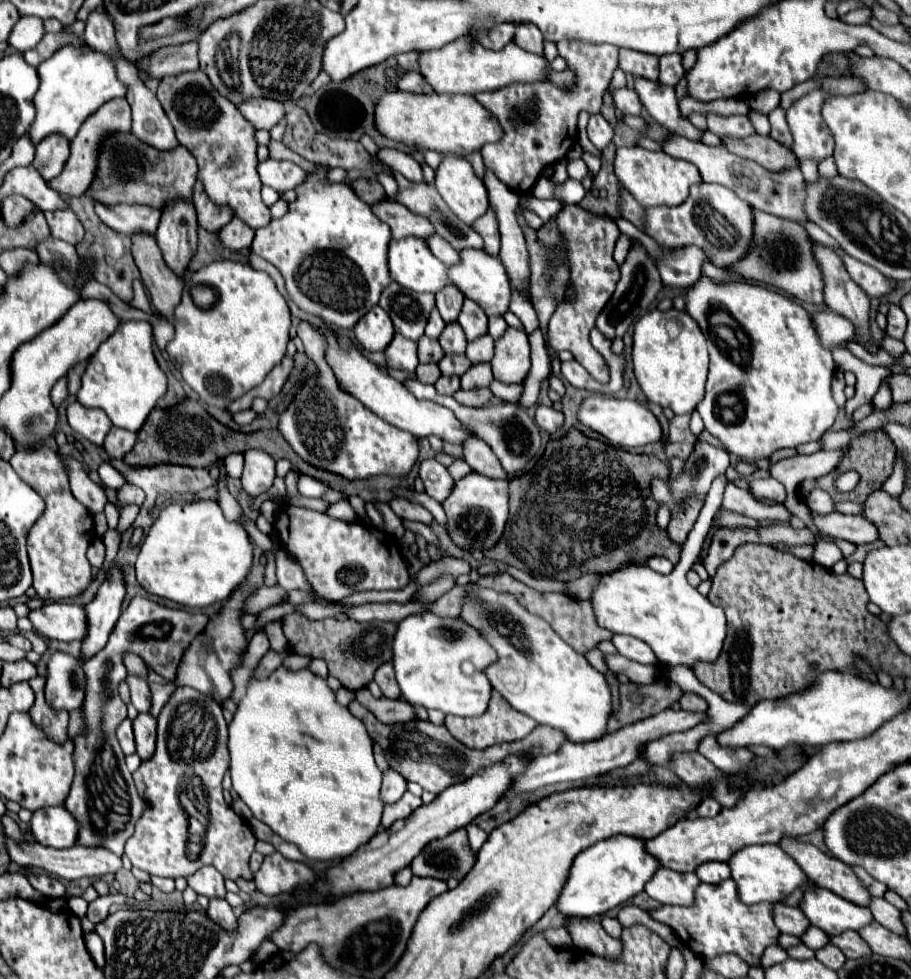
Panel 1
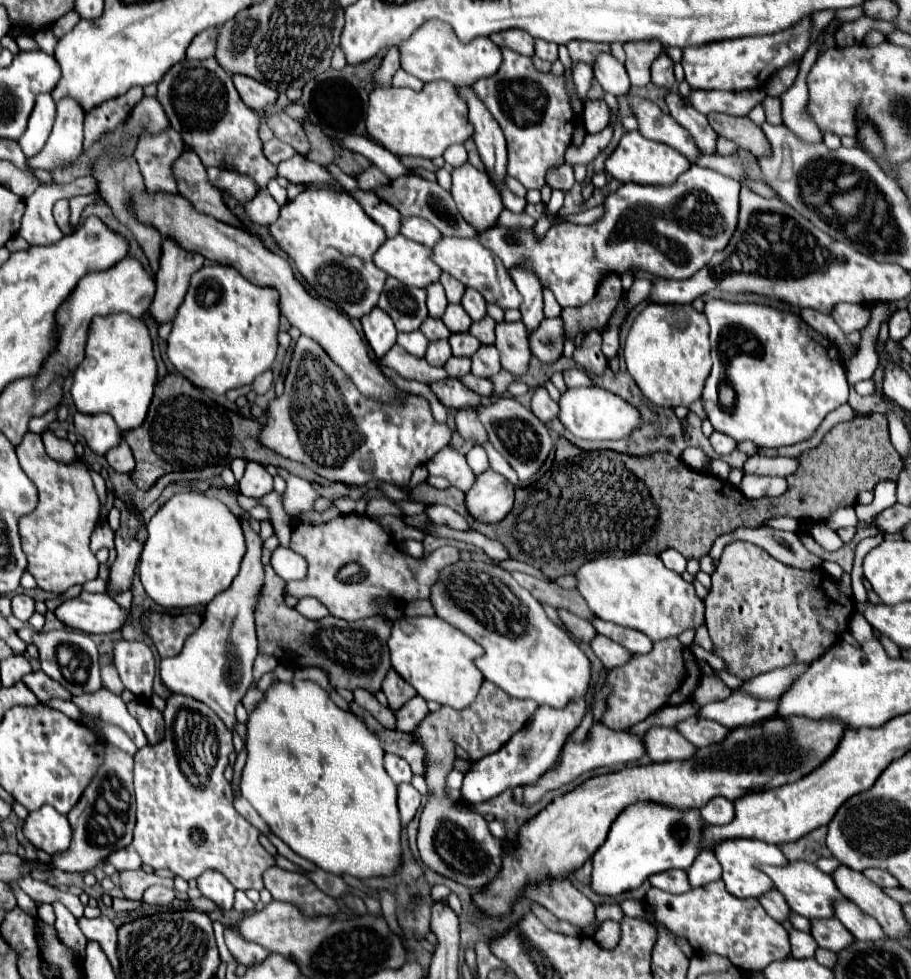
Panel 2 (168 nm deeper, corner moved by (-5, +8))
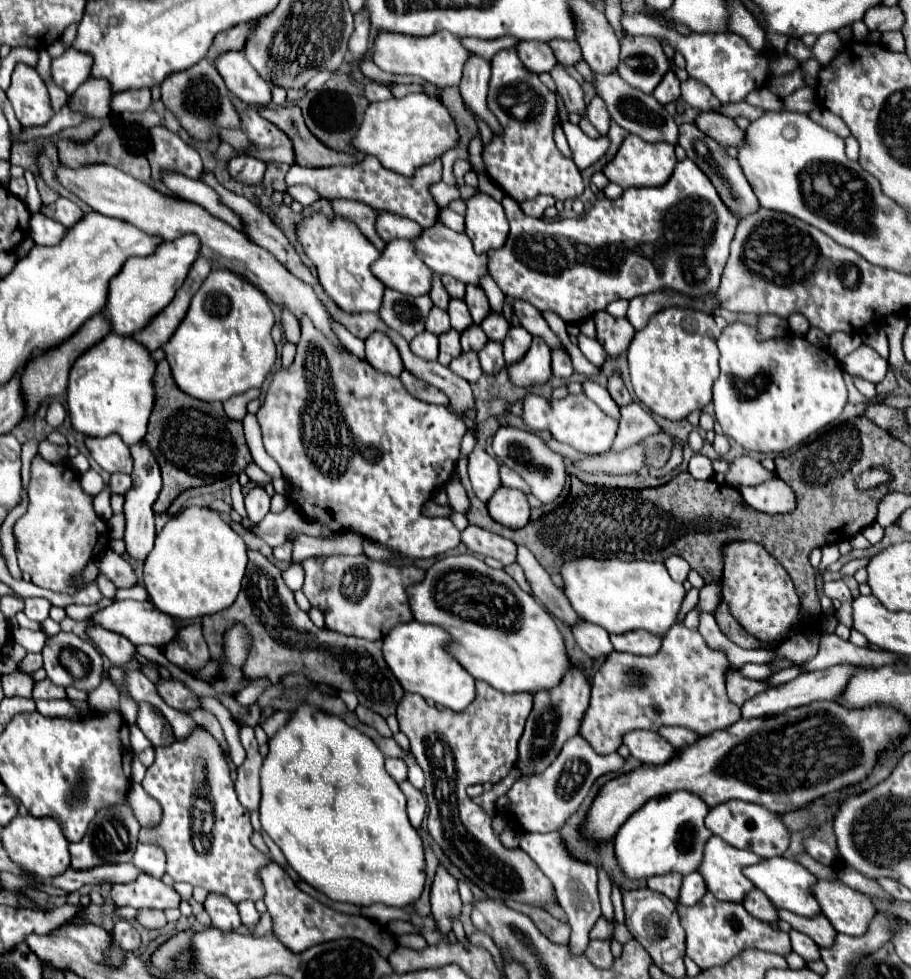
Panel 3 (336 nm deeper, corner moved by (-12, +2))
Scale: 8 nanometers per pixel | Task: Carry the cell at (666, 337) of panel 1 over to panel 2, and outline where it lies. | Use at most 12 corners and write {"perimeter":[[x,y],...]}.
{"perimeter":[[649,303],[623,359],[653,405],[689,407],[711,371],[691,305]]}

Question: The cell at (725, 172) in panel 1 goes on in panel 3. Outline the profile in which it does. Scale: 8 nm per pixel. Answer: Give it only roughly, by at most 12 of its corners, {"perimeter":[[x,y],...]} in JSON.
{"perimeter":[[618,73],[598,75],[612,121],[648,143],[678,145],[676,121]]}

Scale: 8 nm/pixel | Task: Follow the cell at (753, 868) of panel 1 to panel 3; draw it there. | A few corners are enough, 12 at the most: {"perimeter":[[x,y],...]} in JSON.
{"perimeter":[[710,837],[698,871],[720,901],[756,889],[742,873],[762,857]]}

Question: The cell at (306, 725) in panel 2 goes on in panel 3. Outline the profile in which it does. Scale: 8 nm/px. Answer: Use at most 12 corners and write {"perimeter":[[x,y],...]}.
{"perimeter":[[300,705],[262,829],[334,901],[414,903],[424,851],[380,747]]}

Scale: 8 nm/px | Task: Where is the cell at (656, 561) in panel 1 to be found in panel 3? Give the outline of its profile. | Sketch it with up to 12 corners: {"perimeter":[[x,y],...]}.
{"perimeter":[[668,557],[668,567],[672,579],[686,581],[690,571],[682,557]]}

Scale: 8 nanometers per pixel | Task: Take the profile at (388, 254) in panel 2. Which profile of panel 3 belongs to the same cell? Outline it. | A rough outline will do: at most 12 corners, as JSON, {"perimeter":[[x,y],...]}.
{"perimeter":[[412,241],[386,245],[372,273],[406,295],[426,295],[434,273]]}

